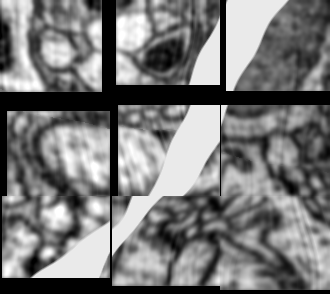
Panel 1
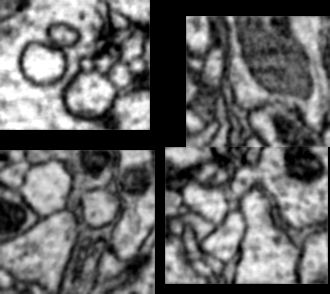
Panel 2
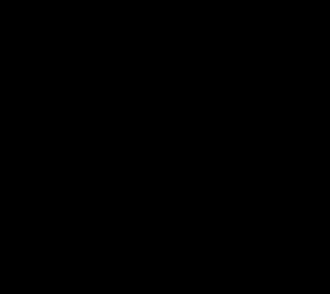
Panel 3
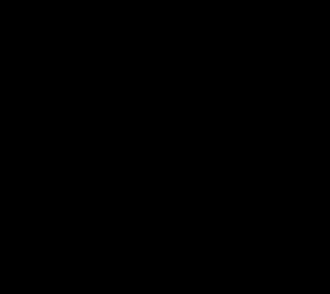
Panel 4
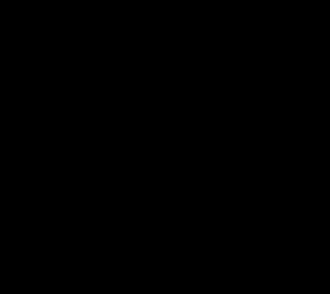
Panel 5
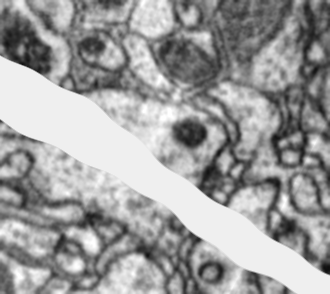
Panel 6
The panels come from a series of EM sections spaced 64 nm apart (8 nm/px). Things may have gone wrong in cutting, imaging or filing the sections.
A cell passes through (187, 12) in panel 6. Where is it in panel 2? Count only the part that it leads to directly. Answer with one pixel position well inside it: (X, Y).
(12, 176)

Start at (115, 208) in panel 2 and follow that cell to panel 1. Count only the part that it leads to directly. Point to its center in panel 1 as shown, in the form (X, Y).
(56, 50)

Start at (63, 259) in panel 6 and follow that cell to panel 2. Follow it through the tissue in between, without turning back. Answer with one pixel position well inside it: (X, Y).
(224, 242)

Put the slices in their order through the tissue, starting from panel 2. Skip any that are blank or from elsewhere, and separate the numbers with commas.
2, 1, 6

